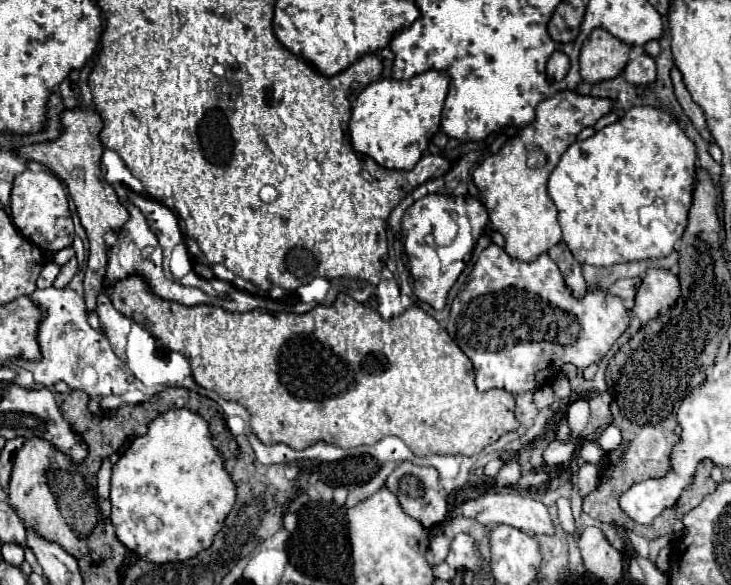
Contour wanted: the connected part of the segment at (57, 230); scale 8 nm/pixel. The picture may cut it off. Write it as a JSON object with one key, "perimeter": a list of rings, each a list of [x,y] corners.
{"perimeter":[[[28,169],[14,179],[10,213],[12,213],[14,225],[20,229],[20,233],[44,251],[56,253],[64,247],[70,247],[74,241],[74,225],[72,225],[72,213],[68,207],[66,189],[64,189],[62,181],[48,171],[30,171]]]}

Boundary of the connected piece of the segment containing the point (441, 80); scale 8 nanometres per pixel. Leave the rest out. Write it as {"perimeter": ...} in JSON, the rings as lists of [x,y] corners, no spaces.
{"perimeter":[[[426,71],[408,81],[378,79],[370,83],[352,103],[350,137],[354,149],[386,169],[412,169],[440,127],[448,85],[444,71]]]}

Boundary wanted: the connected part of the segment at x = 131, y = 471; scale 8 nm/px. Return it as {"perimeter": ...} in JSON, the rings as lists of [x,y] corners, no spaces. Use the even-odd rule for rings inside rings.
{"perimeter":[[[172,409],[154,419],[148,427],[148,433],[144,437],[134,439],[134,443],[126,449],[124,457],[120,457],[114,463],[110,499],[112,499],[110,521],[116,529],[116,537],[132,553],[146,557],[152,563],[168,563],[168,561],[186,561],[212,545],[214,535],[222,529],[224,519],[234,505],[236,485],[232,483],[222,457],[212,445],[208,423],[188,409]],[[150,515],[154,515],[160,521],[160,529],[156,531],[148,529],[146,517]]]}

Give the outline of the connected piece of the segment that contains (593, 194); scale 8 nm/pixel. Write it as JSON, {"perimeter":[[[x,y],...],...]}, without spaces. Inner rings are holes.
{"perimeter":[[[632,107],[622,119],[596,131],[590,139],[574,141],[548,179],[548,193],[558,209],[562,237],[574,259],[578,263],[610,267],[616,263],[660,259],[670,255],[688,223],[692,191],[696,185],[696,161],[698,157],[694,143],[666,111],[654,107]],[[654,199],[662,199],[666,217],[678,223],[674,231],[668,231],[662,225],[644,229],[638,223],[638,209],[642,205],[652,205]]]}

